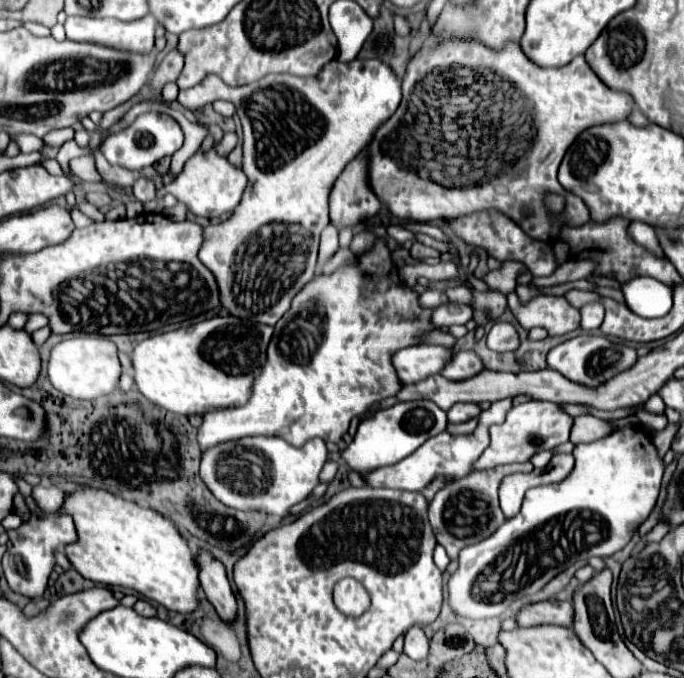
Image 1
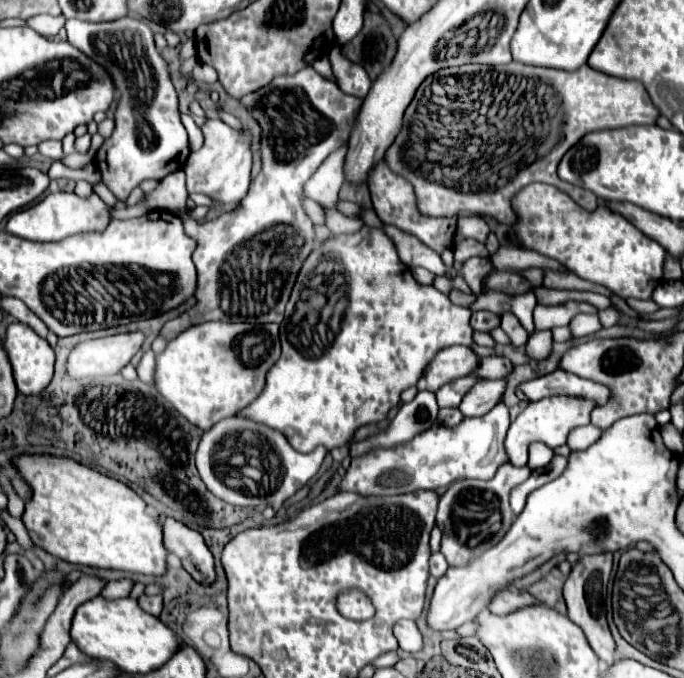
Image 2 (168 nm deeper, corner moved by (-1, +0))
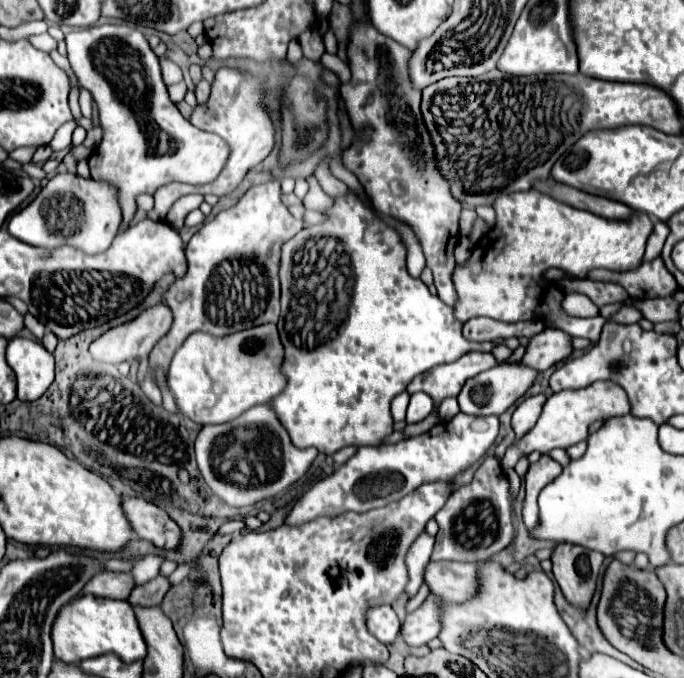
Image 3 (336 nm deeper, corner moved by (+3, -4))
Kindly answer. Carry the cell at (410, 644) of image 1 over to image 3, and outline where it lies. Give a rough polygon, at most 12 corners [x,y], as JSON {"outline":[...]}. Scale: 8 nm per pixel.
{"outline":[[391,606],[367,612],[367,628],[383,644],[393,644],[401,622]]}

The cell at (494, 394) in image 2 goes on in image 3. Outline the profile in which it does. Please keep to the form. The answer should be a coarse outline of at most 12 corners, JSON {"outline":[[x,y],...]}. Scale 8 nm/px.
{"outline":[[497,364],[469,378],[461,412],[499,416],[525,394],[537,372]]}

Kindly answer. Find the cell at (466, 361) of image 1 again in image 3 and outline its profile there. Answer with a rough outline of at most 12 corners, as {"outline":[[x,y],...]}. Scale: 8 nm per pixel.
{"outline":[[563,330],[529,338],[521,364],[537,372],[571,354]]}

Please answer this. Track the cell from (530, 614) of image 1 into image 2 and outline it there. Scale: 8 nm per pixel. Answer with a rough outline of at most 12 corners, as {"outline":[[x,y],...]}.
{"outline":[[513,584],[497,592],[489,610],[509,614],[537,600]]}

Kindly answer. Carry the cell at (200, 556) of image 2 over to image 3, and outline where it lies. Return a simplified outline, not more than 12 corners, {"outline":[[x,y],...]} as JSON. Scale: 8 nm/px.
{"outline":[[143,498],[123,510],[137,536],[175,550],[181,528]]}

